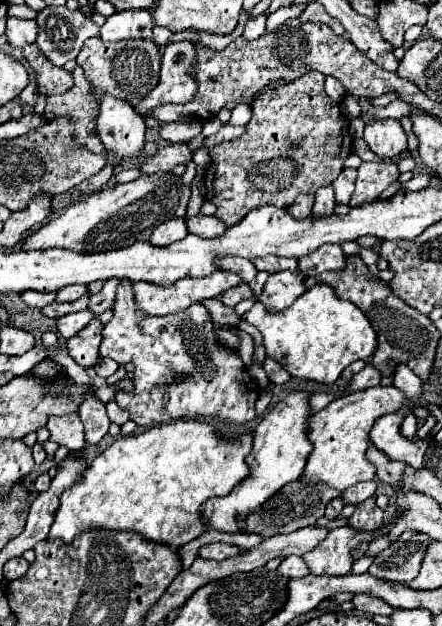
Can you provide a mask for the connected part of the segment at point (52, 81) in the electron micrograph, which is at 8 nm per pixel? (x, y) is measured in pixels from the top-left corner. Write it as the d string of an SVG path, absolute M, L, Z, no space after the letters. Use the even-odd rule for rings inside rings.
M32 43L26 45L22 49L22 55L26 57L26 61L30 63L30 67L36 73L36 87L38 93L42 95L54 95L54 93L66 93L72 87L72 75L66 73L62 67L52 65L42 53L40 49Z

